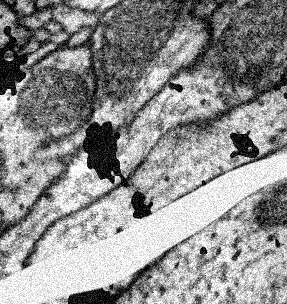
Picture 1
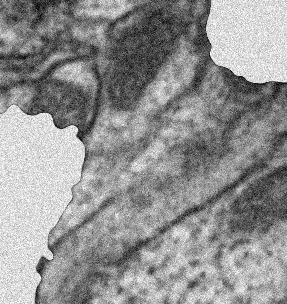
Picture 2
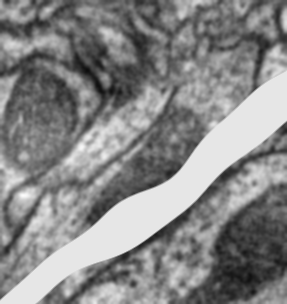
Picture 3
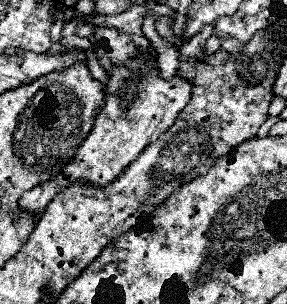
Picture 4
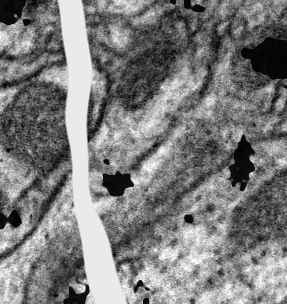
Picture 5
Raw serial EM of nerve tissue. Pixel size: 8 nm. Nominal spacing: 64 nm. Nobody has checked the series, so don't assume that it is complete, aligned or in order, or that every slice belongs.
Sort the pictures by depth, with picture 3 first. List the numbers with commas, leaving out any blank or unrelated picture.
3, 4, 5, 2, 1

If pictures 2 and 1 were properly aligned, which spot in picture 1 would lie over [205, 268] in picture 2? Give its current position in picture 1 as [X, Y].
[211, 281]

